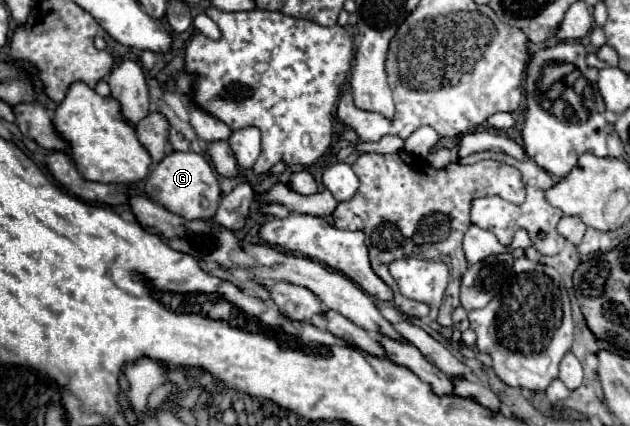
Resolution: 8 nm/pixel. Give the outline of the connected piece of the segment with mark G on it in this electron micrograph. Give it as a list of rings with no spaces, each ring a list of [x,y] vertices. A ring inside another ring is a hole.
[[[172,152],[168,154],[146,180],[146,196],[168,208],[176,216],[184,216],[186,220],[212,220],[216,208],[220,206],[220,186],[212,166],[206,162],[204,156],[192,152]]]

